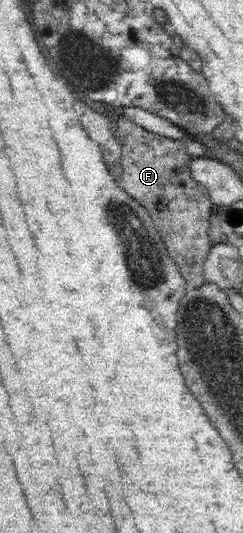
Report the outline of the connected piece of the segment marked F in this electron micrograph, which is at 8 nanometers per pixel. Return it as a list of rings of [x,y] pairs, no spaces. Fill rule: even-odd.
[[[122,116],[122,123],[117,123],[118,129],[114,133],[115,140],[121,144],[121,166],[122,174],[118,181],[123,189],[132,198],[146,208],[151,219],[161,235],[163,243],[166,245],[170,258],[178,265],[179,271],[183,274],[187,282],[187,290],[198,288],[204,283],[203,266],[210,252],[212,242],[208,237],[210,228],[210,215],[216,209],[209,194],[190,174],[188,162],[191,160],[190,154],[186,151],[186,145],[182,139],[168,138],[150,132],[133,122],[128,116]]]

